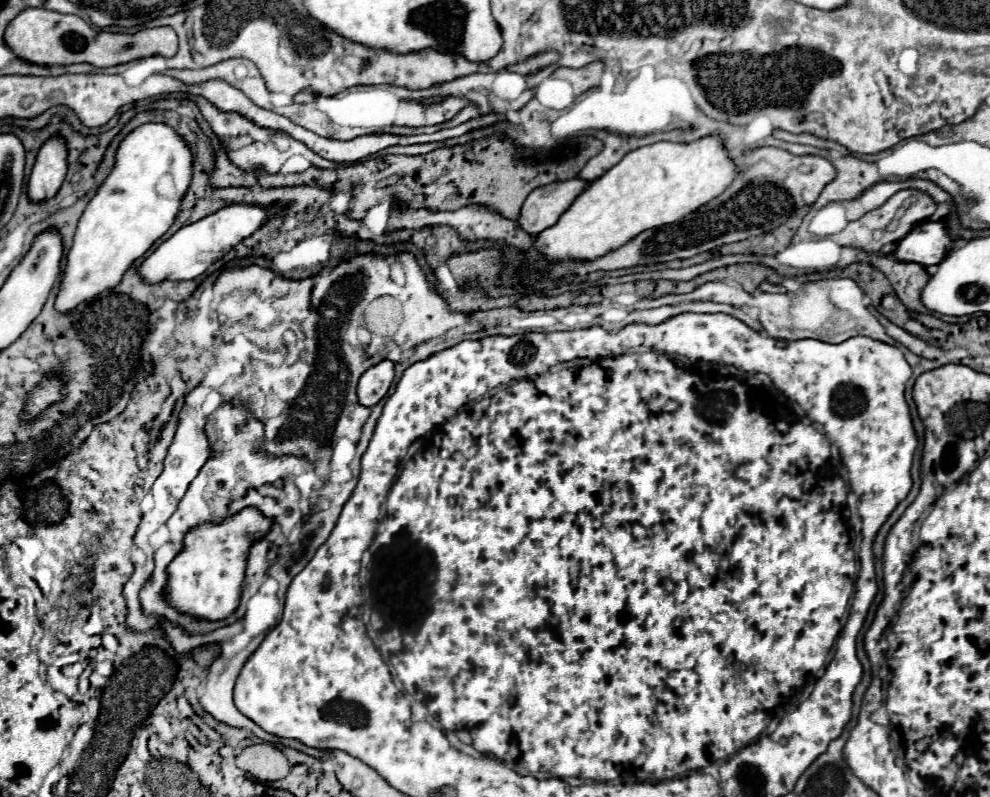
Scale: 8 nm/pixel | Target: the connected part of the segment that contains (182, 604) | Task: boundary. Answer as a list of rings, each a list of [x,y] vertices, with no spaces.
[[[243,508],[221,522],[207,522],[191,528],[183,538],[179,556],[167,566],[167,602],[179,614],[197,620],[219,622],[229,618],[239,606],[251,544],[261,540],[271,530],[271,524],[273,520],[263,516],[257,508]]]

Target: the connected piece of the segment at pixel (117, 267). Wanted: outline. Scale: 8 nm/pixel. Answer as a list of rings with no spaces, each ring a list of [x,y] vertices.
[[[149,122],[129,132],[115,152],[113,168],[79,220],[55,308],[59,312],[71,312],[77,304],[115,288],[131,264],[171,228],[191,178],[191,148],[173,126]]]

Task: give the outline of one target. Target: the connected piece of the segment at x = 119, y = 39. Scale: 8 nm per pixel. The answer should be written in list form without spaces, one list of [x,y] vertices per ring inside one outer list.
[[[25,8],[23,12],[19,12],[19,16],[15,16],[15,20],[11,20],[11,24],[7,26],[3,40],[15,52],[17,58],[47,66],[89,62],[97,68],[107,68],[155,54],[175,56],[177,52],[177,34],[171,26],[145,28],[137,34],[121,34],[97,30],[75,14],[61,14],[45,8]]]

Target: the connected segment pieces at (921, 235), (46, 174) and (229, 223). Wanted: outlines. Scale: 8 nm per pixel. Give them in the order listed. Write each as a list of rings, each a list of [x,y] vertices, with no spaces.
[[[923,222],[915,226],[903,240],[899,240],[893,256],[903,262],[917,262],[923,266],[939,264],[951,250],[955,238],[949,234],[945,222]]]
[[[51,136],[39,150],[31,178],[29,198],[41,202],[53,198],[67,174],[67,144],[63,136]]]
[[[273,202],[269,206],[263,204],[229,204],[219,208],[217,212],[179,228],[171,238],[161,242],[155,252],[151,252],[141,266],[137,268],[139,276],[147,284],[157,284],[163,280],[193,280],[201,276],[213,262],[221,260],[235,244],[243,238],[257,232],[263,224],[267,224],[273,216],[283,212],[287,204]]]

